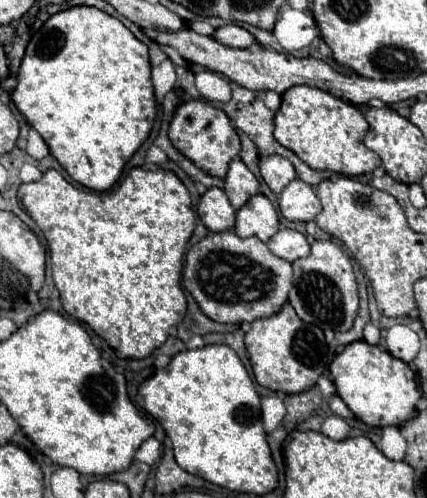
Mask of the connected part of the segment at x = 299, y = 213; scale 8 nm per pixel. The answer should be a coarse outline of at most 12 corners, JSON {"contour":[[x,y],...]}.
{"contour":[[293,179],[279,197],[289,221],[311,221],[321,203],[311,185]]}

